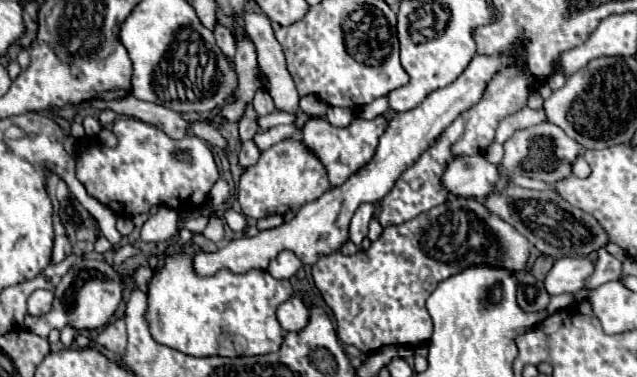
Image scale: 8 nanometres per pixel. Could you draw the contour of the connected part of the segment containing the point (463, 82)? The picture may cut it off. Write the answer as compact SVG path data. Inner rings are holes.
M523 42L515 44L513 54L499 54L499 56L475 54L475 58L469 62L469 66L463 70L463 74L453 84L433 90L417 108L413 108L409 112L395 114L391 118L387 130L379 138L379 146L377 146L371 162L367 162L361 170L351 174L341 186L335 186L335 188L327 190L323 196L319 196L317 200L307 202L305 206L301 206L297 210L293 220L283 222L277 228L263 230L255 238L243 236L243 238L231 240L227 246L219 248L217 252L197 252L195 262L193 262L195 272L207 276L207 274L215 274L221 268L229 268L235 274L243 274L253 268L265 270L269 266L269 262L283 250L295 252L303 264L313 266L317 262L317 258L337 252L349 240L349 220L351 220L353 212L361 204L365 204L365 202L375 204L385 194L389 194L389 190L393 188L397 178L429 148L429 144L435 142L435 138L459 114L463 114L465 110L469 110L473 104L477 104L481 100L489 78L493 78L493 74L497 74L505 66L517 66L523 74L527 74L527 66L523 60ZM337 224L339 224L339 232L337 232Z

